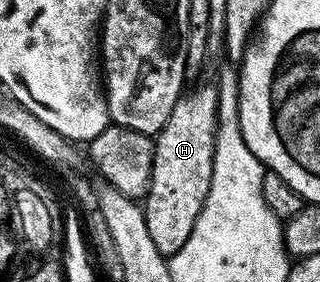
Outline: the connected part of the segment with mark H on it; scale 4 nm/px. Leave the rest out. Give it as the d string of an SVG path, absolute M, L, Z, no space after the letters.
M214 83L203 84L200 88L193 89L192 92L191 89L184 91L183 95L179 97L177 106L173 106L173 114L169 114L169 122L165 122L165 126L154 137L153 174L142 210L153 243L157 246L157 250L161 250L161 254L168 258L177 250L181 250L181 246L185 246L185 242L189 242L189 234L193 234L193 226L197 222L205 198L209 194L209 186L213 178L218 93L218 87Z

